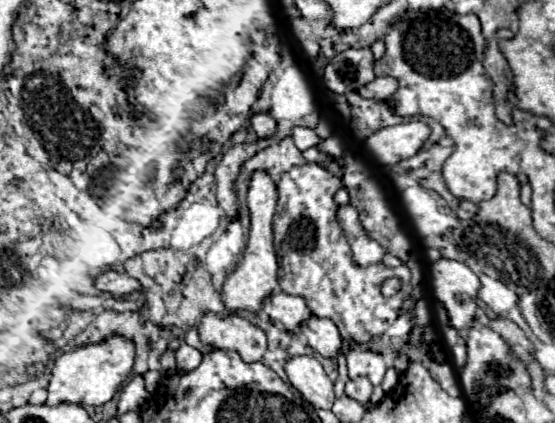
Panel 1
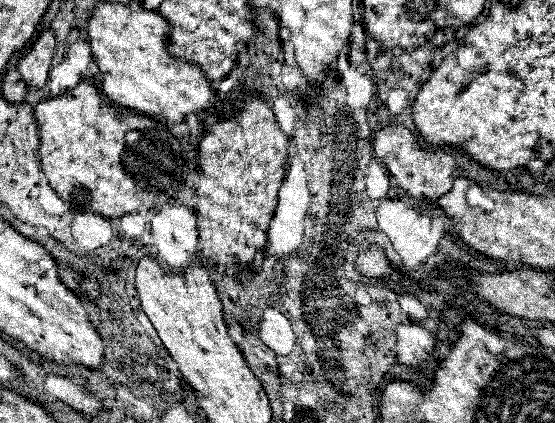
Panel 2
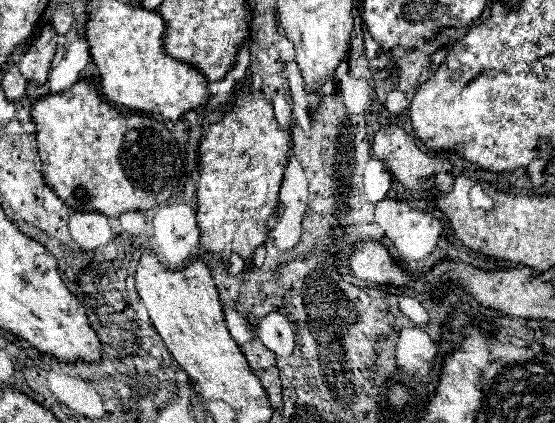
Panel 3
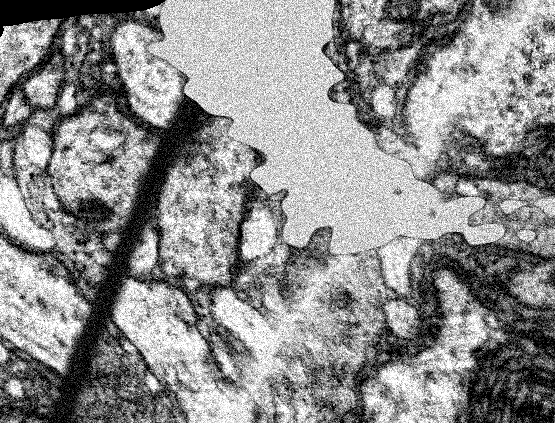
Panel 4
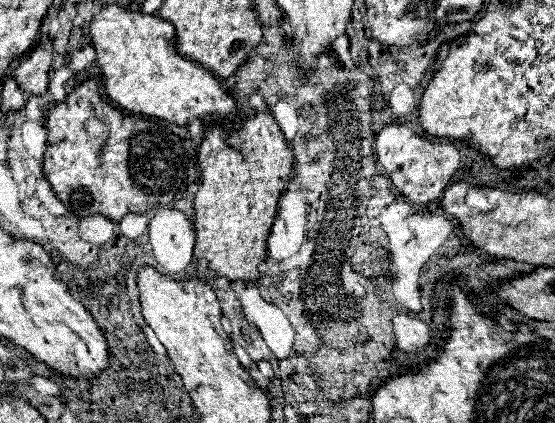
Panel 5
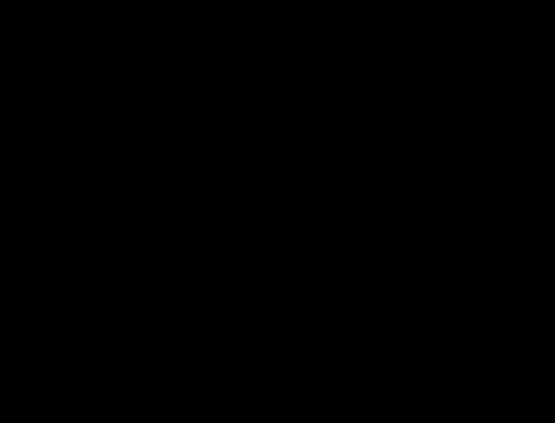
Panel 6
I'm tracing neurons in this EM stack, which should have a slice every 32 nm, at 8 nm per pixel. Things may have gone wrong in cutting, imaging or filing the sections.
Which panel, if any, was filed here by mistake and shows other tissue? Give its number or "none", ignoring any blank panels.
1

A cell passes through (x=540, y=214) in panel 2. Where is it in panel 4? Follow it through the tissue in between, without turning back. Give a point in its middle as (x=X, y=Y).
(x=519, y=216)

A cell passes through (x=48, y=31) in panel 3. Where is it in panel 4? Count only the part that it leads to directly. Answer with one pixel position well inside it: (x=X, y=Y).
(x=42, y=88)

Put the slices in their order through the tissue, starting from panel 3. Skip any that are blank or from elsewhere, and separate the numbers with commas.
3, 2, 5, 4

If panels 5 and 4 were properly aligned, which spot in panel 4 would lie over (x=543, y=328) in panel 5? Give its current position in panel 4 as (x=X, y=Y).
(x=540, y=319)

